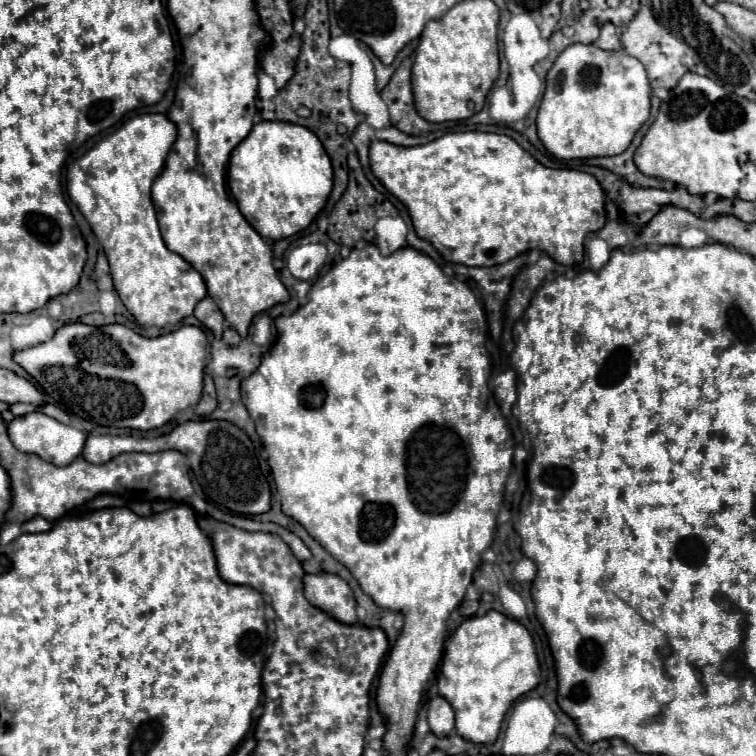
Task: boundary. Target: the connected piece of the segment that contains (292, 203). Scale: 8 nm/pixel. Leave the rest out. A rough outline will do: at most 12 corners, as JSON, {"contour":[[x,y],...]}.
{"contour":[[263,120],[227,182],[265,240],[305,230],[333,188],[309,128]]}

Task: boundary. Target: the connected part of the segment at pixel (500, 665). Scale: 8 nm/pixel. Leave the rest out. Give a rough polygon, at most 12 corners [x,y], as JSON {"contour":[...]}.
{"contour":[[497,610],[449,638],[437,690],[459,736],[493,744],[541,670]]}

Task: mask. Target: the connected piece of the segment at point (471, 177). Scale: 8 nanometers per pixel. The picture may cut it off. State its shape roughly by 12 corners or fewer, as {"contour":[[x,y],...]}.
{"contour":[[513,138],[373,142],[447,262],[583,262],[605,192]]}

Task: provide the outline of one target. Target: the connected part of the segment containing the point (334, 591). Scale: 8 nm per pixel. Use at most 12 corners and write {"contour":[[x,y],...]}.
{"contour":[[305,574],[307,600],[355,624],[355,598],[335,574]]}

